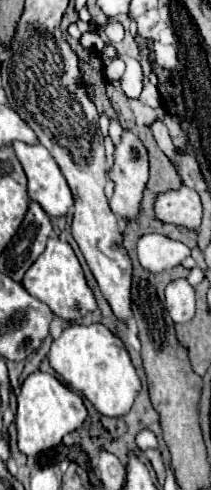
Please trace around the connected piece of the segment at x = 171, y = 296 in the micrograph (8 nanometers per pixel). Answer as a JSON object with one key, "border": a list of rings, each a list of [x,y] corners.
{"border":[[[176,279],[168,283],[166,309],[174,323],[188,323],[194,317],[194,289],[186,279]]]}

